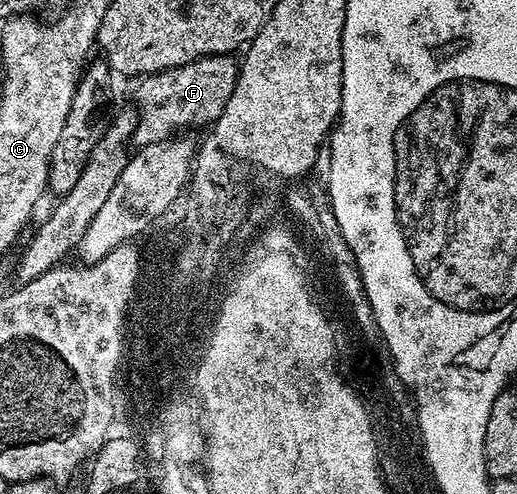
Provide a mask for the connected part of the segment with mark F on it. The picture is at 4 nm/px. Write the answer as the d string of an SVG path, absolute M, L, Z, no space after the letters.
M233 56L201 57L187 65L178 65L175 69L165 69L159 73L148 73L135 91L138 100L135 123L135 146L155 145L169 141L185 125L202 125L213 123L222 114L232 91L238 82L239 62Z

